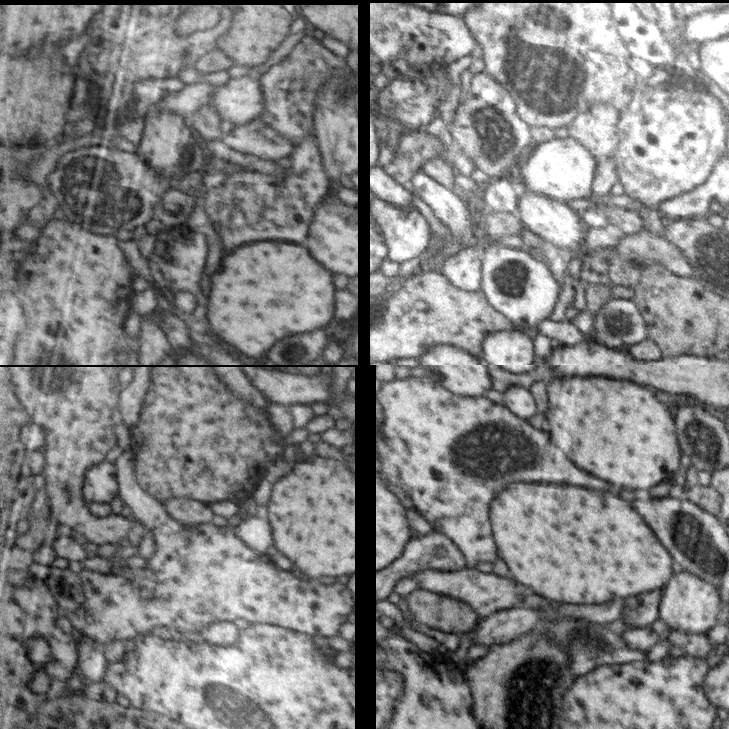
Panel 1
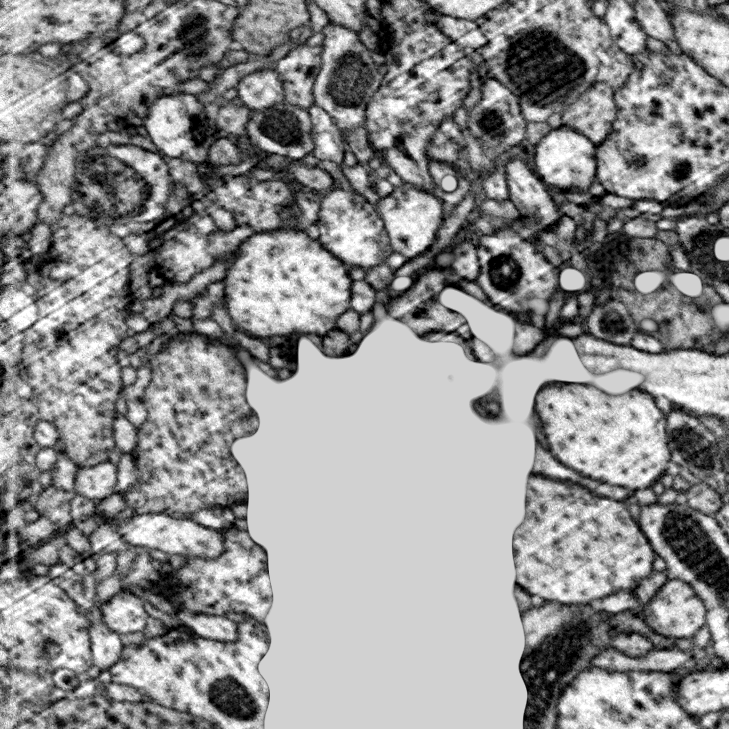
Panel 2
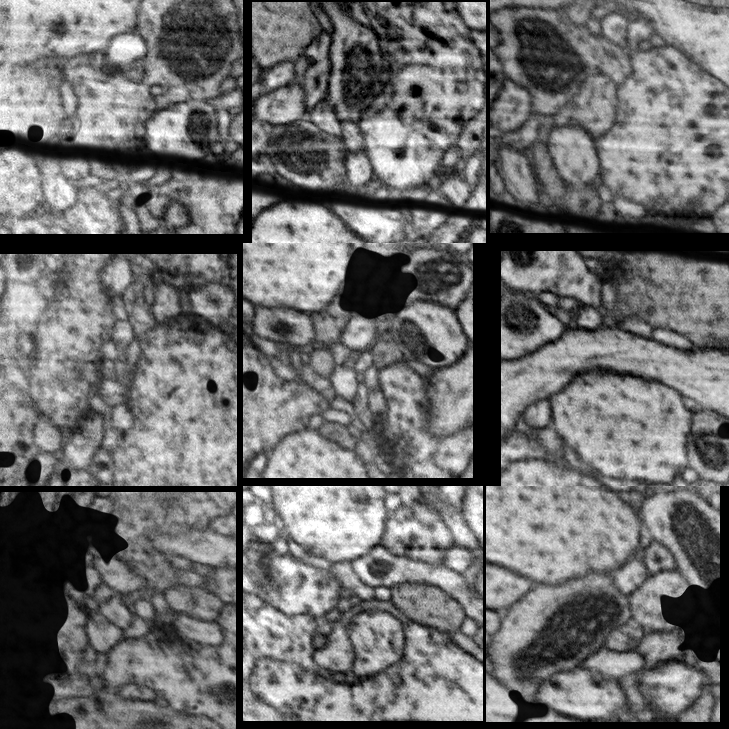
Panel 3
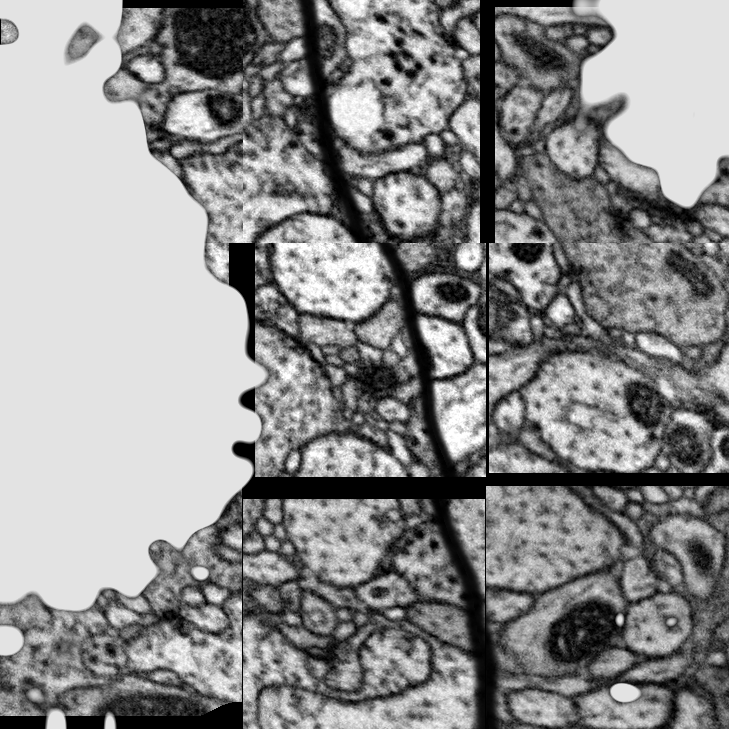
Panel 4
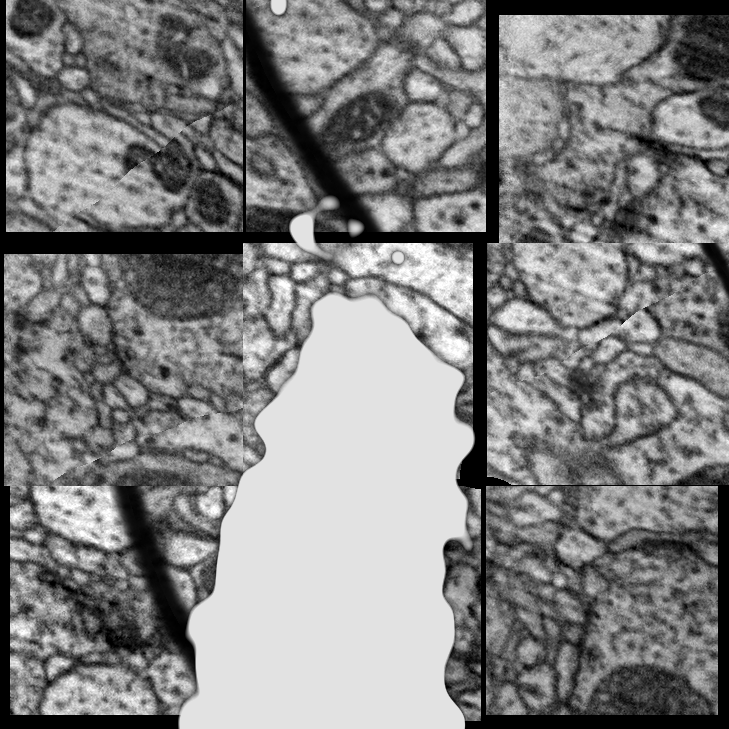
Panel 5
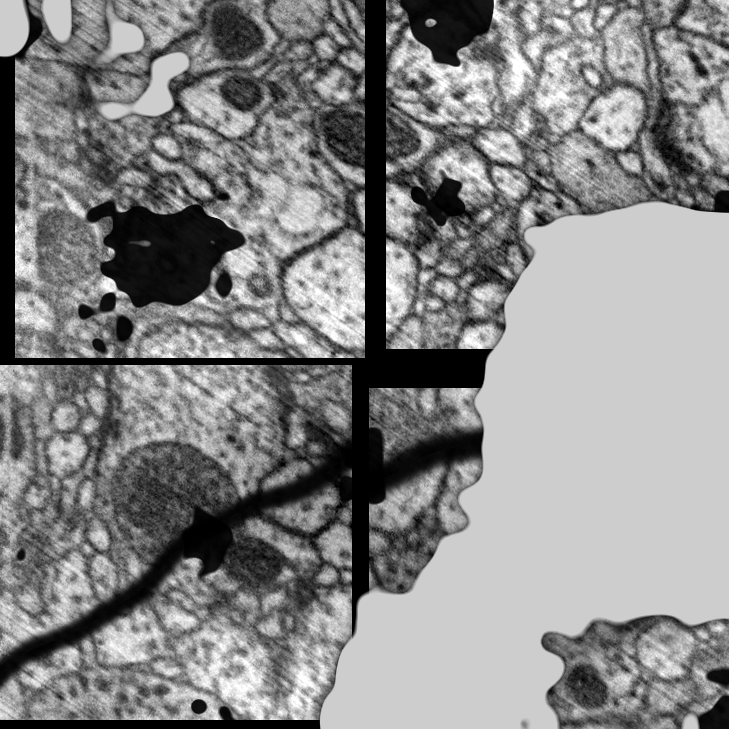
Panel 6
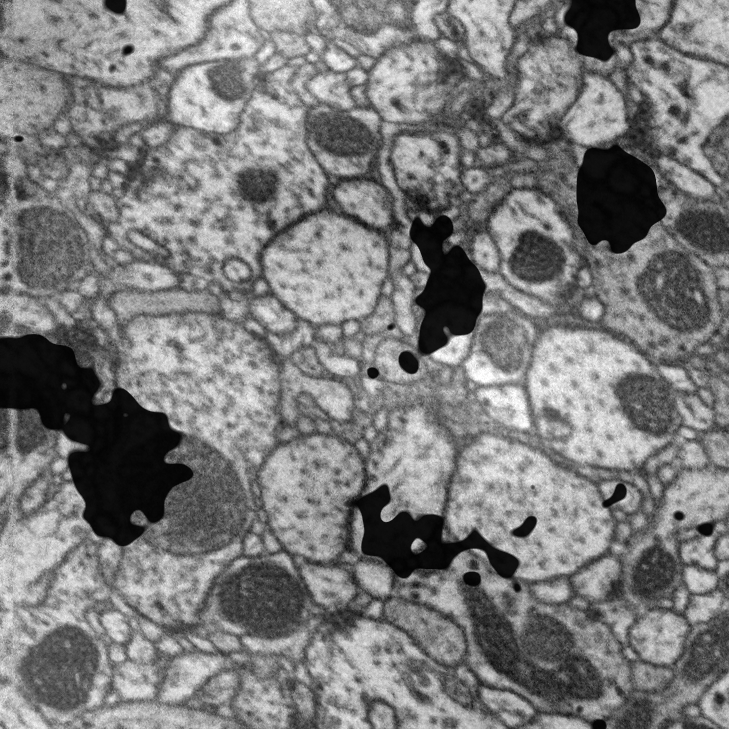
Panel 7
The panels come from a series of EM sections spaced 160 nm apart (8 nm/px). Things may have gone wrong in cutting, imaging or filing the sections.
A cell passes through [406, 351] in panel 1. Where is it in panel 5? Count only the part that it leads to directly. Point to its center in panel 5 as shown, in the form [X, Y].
[188, 551]

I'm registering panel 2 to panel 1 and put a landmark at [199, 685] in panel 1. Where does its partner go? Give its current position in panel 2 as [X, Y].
[209, 683]

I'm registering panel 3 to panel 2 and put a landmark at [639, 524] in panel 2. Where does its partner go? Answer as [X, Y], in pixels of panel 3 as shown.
[631, 508]

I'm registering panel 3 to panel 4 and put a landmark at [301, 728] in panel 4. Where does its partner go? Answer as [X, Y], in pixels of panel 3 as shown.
[290, 706]

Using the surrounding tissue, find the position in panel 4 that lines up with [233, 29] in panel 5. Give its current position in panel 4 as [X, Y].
[728, 261]

